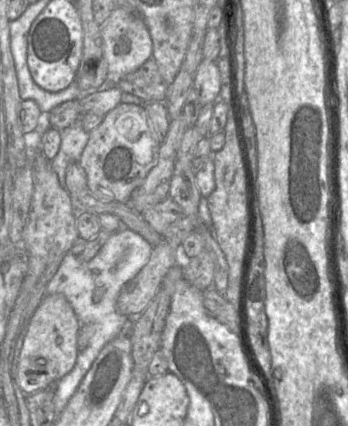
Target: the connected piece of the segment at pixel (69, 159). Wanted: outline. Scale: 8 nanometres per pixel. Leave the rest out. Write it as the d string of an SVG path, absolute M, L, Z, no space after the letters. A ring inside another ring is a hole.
M80 123L73 124L61 131L61 144L56 156L50 160L51 168L57 174L61 186L66 187L66 169L72 162L78 161L87 145L89 133Z

